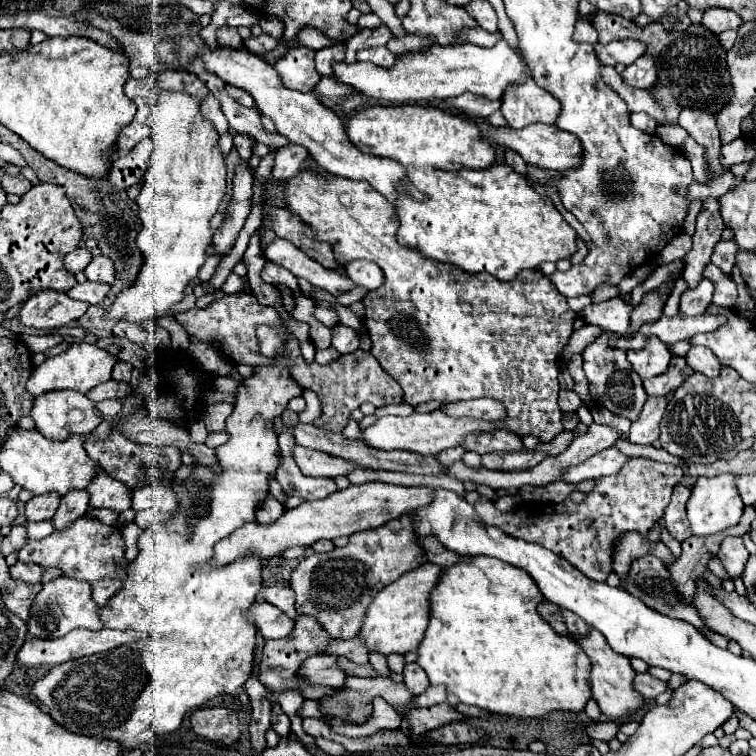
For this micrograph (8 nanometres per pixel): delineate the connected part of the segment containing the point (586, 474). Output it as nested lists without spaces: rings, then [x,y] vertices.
[[[609,447],[607,451],[593,455],[585,463],[581,463],[577,467],[569,467],[563,475],[563,481],[581,483],[585,479],[599,479],[603,475],[615,475],[627,461],[629,461],[629,457],[623,455],[617,447]]]

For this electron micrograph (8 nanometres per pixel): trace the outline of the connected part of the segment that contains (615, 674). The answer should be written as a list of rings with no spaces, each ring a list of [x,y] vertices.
[[[591,629],[589,637],[585,639],[579,639],[579,645],[581,649],[585,651],[585,655],[591,659],[593,667],[591,667],[591,687],[593,687],[593,699],[597,701],[597,705],[601,707],[603,715],[607,715],[611,721],[617,721],[617,719],[625,719],[633,713],[637,713],[643,705],[645,705],[645,699],[643,695],[639,695],[633,687],[633,679],[635,679],[635,671],[629,663],[627,657],[623,655],[615,655],[615,651],[611,651],[611,647],[607,645],[605,637],[597,631],[597,629]]]

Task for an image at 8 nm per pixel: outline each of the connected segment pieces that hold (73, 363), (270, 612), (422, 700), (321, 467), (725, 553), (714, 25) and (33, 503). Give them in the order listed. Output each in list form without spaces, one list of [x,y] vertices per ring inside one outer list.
[[[73,343],[71,349],[57,357],[49,357],[43,365],[35,367],[31,379],[27,381],[27,391],[33,397],[39,397],[47,391],[59,391],[59,389],[75,389],[79,393],[87,393],[89,389],[97,387],[99,383],[105,383],[111,379],[111,369],[115,365],[113,355],[105,355],[97,345],[87,343]]]
[[[267,601],[255,603],[247,613],[247,617],[255,623],[255,627],[263,633],[265,639],[283,639],[295,627],[293,619],[283,615],[283,611],[279,611],[275,605]]]
[[[429,685],[425,693],[417,695],[415,697],[415,703],[417,707],[431,707],[431,705],[437,705],[437,703],[445,703],[445,687],[443,685]]]
[[[295,445],[295,449],[293,449],[293,457],[295,457],[301,473],[309,475],[309,477],[331,477],[331,479],[335,479],[339,475],[349,475],[351,471],[361,467],[357,463],[327,455],[323,451],[299,447],[299,445]]]
[[[729,537],[729,539],[723,539],[717,557],[719,557],[721,563],[725,565],[727,575],[729,575],[731,579],[737,579],[737,577],[741,577],[741,573],[743,573],[743,569],[745,569],[745,563],[747,563],[747,559],[749,559],[749,553],[747,553],[747,549],[743,547],[741,537]]]
[[[707,9],[703,13],[703,21],[701,21],[701,25],[705,29],[709,29],[711,33],[715,33],[715,35],[719,35],[727,29],[737,31],[741,23],[743,23],[743,19],[737,13],[729,11],[729,9]]]
[[[39,495],[33,497],[25,505],[25,517],[27,521],[49,521],[53,519],[57,507],[59,507],[59,497],[57,495]]]

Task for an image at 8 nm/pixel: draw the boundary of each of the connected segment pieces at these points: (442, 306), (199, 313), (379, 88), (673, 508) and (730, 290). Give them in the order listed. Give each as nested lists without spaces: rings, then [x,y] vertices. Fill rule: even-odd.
[[[297,173],[295,179],[291,179],[291,183],[285,183],[283,185],[283,191],[285,191],[285,199],[287,199],[287,205],[289,205],[289,211],[299,215],[303,223],[311,225],[311,229],[315,231],[315,237],[321,239],[321,241],[327,241],[333,245],[333,253],[337,257],[337,261],[341,265],[345,265],[347,261],[355,261],[355,259],[367,259],[367,261],[373,261],[377,263],[383,273],[385,273],[385,283],[377,289],[377,293],[367,293],[363,303],[365,303],[365,327],[373,339],[373,349],[371,353],[375,355],[375,359],[379,361],[379,365],[383,367],[383,371],[387,371],[405,391],[405,397],[403,401],[409,403],[409,405],[419,405],[419,403],[427,403],[427,401],[447,401],[447,403],[453,403],[453,401],[467,401],[467,399],[477,399],[477,397],[493,397],[497,401],[501,401],[505,407],[507,407],[507,429],[517,433],[517,435],[535,435],[539,437],[541,441],[551,441],[557,433],[563,431],[563,419],[561,419],[561,409],[557,405],[557,393],[559,393],[559,381],[557,381],[557,375],[559,375],[559,357],[563,353],[563,349],[567,347],[567,341],[573,333],[573,323],[575,323],[575,317],[577,313],[569,309],[567,305],[567,299],[563,295],[559,295],[557,287],[547,279],[543,277],[541,271],[535,271],[535,269],[527,269],[527,271],[521,271],[513,281],[499,281],[497,277],[489,275],[489,273],[467,273],[455,265],[449,265],[449,263],[441,263],[441,261],[435,261],[435,259],[429,259],[425,255],[421,255],[417,249],[411,249],[411,247],[405,247],[397,241],[397,229],[399,229],[399,217],[397,217],[397,209],[393,203],[389,203],[383,195],[379,195],[369,183],[365,181],[347,181],[343,177],[329,177],[329,179],[315,179],[313,175],[307,175],[307,173]]]
[[[233,293],[233,295],[225,295],[221,299],[215,299],[209,307],[205,309],[191,309],[185,313],[177,313],[175,319],[185,327],[185,331],[199,339],[205,341],[213,347],[221,347],[221,353],[231,357],[237,363],[247,363],[251,367],[257,367],[259,363],[273,363],[273,359],[267,359],[263,355],[259,355],[259,341],[255,337],[255,327],[259,323],[265,325],[281,325],[281,317],[277,313],[275,307],[263,307],[257,305],[257,299],[253,295],[245,295],[245,293]]]
[[[501,39],[495,47],[485,49],[479,45],[433,45],[419,53],[399,55],[393,67],[383,69],[371,63],[333,63],[333,77],[337,83],[349,85],[355,91],[383,99],[393,105],[403,103],[419,103],[419,101],[435,101],[435,99],[451,99],[465,91],[487,95],[489,99],[499,99],[507,85],[523,83],[529,75],[525,73],[525,61]]]
[[[677,485],[673,489],[673,495],[671,495],[671,503],[667,505],[665,509],[665,515],[663,515],[663,521],[665,521],[665,529],[677,539],[677,541],[685,541],[687,537],[691,537],[691,527],[689,527],[689,519],[687,519],[687,513],[685,513],[685,505],[687,505],[687,499],[689,499],[689,489],[683,487],[683,485]]]
[[[709,263],[707,269],[703,271],[703,275],[715,283],[715,293],[713,293],[713,303],[715,305],[733,307],[737,303],[737,287],[735,287],[735,281],[733,279],[727,279],[719,267],[715,267],[713,263]]]

